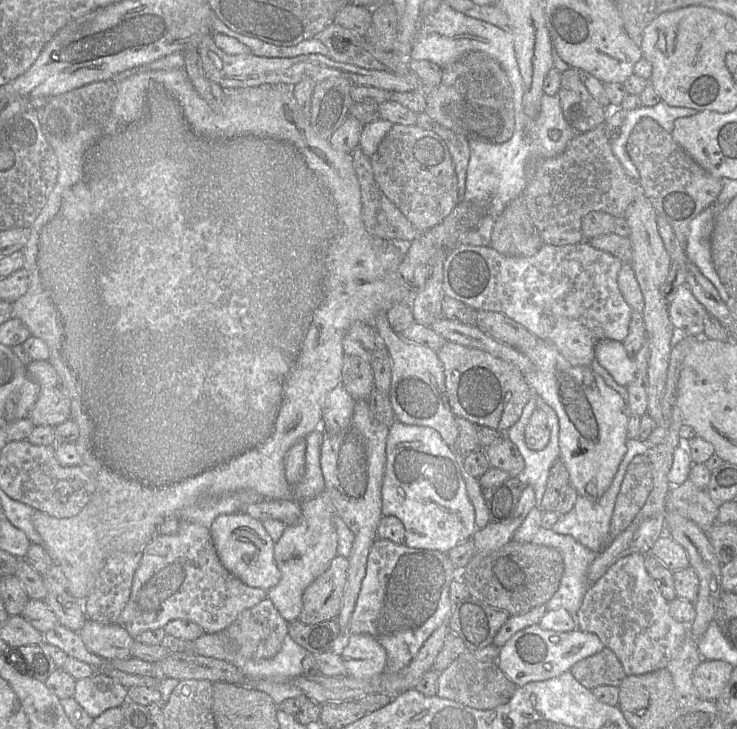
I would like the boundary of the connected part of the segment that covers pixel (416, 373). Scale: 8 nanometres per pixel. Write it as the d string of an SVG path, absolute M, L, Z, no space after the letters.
M386 312L377 316L374 328L384 340L393 361L390 396L396 421L433 428L440 433L447 445L456 450L459 429L446 394L445 370L438 352L394 331Z

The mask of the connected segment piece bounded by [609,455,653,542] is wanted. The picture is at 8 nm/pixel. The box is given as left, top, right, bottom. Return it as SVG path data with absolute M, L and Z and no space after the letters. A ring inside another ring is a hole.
M637 455L627 468L616 499L609 530L610 542L631 525L652 489L650 458L647 455Z

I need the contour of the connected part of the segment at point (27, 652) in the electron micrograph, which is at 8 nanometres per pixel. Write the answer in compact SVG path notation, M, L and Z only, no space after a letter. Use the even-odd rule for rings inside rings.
M26 645L14 648L9 652L12 665L21 673L45 682L49 675L57 668L48 652L44 651L43 645Z

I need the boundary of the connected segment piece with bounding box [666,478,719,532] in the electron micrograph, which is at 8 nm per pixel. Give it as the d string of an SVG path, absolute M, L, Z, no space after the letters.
M690 478L679 486L671 486L666 499L667 513L677 511L695 522L704 532L717 523L718 508L708 490L697 488Z

